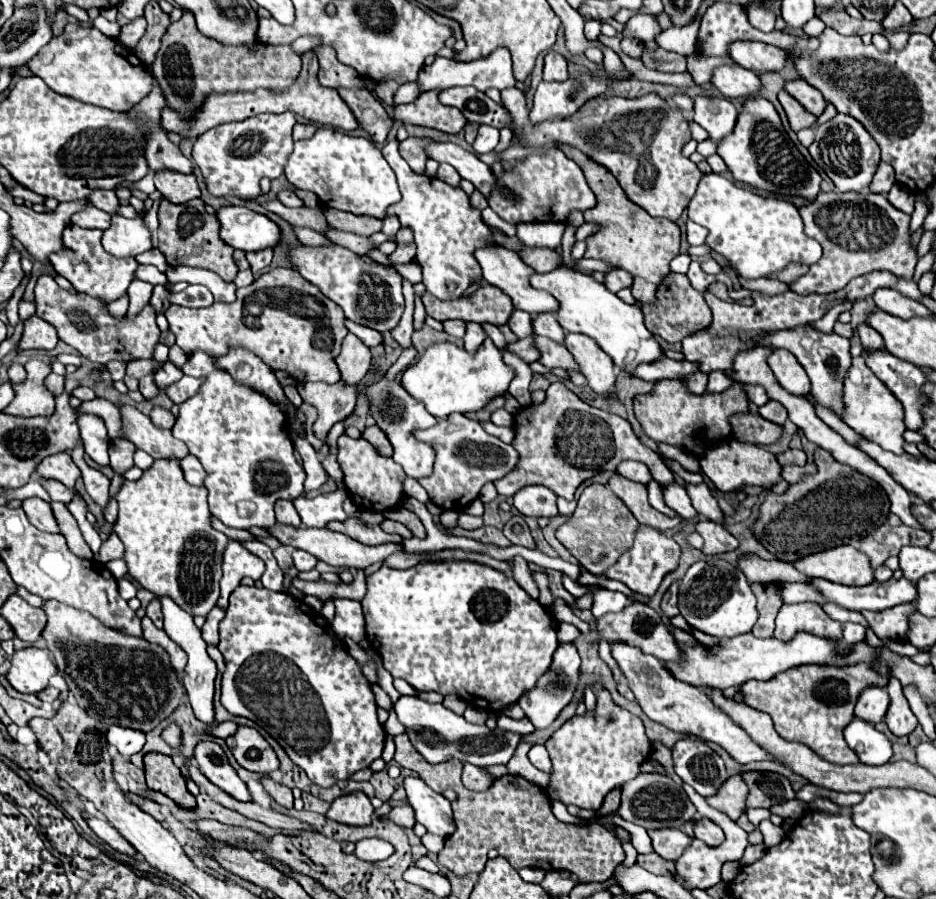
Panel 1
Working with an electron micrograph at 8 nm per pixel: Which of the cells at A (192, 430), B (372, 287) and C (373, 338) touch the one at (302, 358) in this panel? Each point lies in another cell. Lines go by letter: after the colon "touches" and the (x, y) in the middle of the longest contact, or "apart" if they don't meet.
A: touches (204, 351)
B: touches (320, 291)
C: touches (344, 326)

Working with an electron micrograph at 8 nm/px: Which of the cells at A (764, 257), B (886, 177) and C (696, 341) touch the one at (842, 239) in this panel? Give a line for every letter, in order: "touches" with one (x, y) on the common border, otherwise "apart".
A: touches (810, 237)
B: touches (876, 193)
C: touches (849, 281)

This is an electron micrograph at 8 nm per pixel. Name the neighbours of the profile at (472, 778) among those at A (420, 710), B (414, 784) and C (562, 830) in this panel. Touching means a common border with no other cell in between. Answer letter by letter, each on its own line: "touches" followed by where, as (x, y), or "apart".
A: touches (474, 764)
B: apart
C: touches (470, 788)

